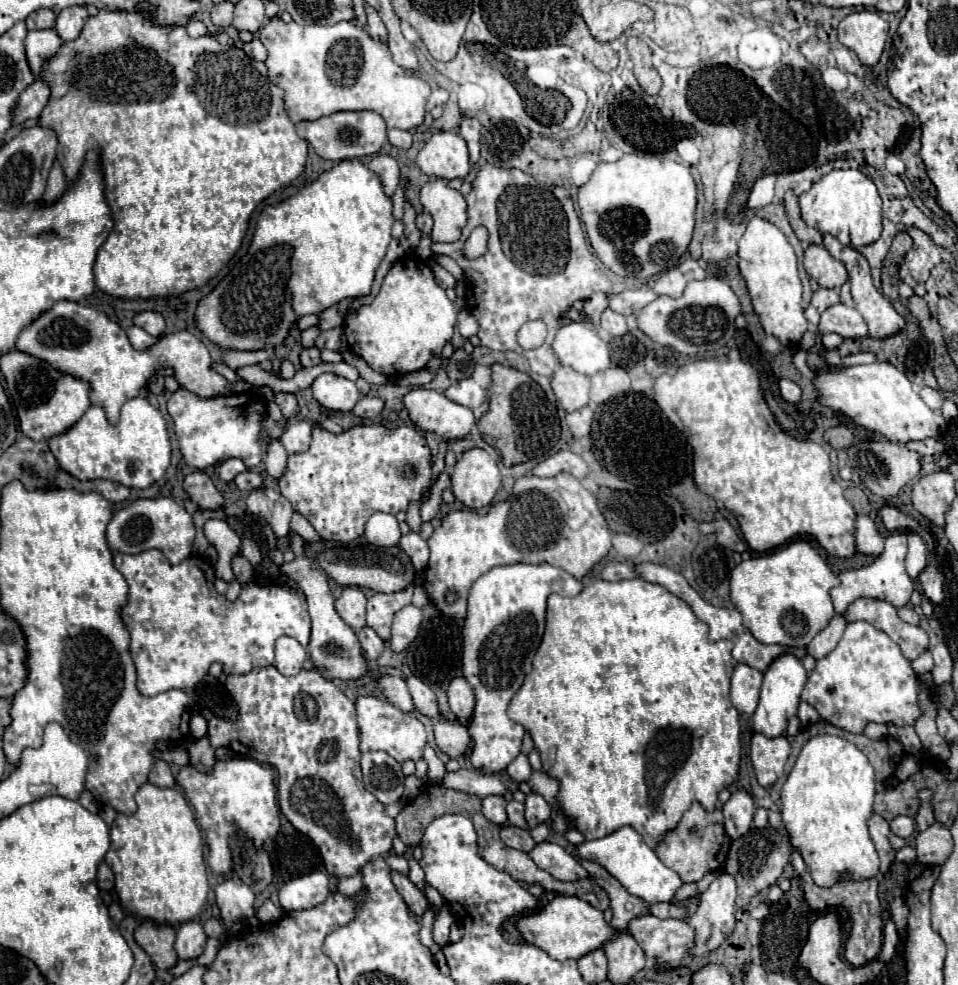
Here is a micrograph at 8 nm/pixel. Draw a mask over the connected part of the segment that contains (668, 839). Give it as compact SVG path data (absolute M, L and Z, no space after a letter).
M693 804L683 814L679 826L661 838L655 852L665 866L673 868L683 878L683 882L697 882L707 872L715 872L715 870L723 868L723 862L729 852L729 844L731 844L731 840L725 836L721 810L705 812L701 808L701 804Z

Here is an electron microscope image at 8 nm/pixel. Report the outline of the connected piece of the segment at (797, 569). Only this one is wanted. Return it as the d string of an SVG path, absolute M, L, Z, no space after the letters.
M791 542L771 554L743 560L731 572L731 602L743 616L743 624L763 644L807 646L835 616L829 590L839 580L809 542Z

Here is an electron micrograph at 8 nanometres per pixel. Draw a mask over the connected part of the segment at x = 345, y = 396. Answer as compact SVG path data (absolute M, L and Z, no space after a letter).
M329 372L317 376L311 390L313 390L313 398L327 410L349 412L361 398L361 392L357 390L355 382Z

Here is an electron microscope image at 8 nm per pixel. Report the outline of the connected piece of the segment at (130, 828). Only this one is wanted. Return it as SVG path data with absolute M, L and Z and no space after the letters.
M145 784L135 794L137 812L133 816L119 814L111 828L111 848L105 854L105 862L115 874L115 892L121 906L129 912L151 918L157 926L177 926L195 920L207 902L207 868L203 860L203 834L197 826L193 810L177 788L157 788Z

